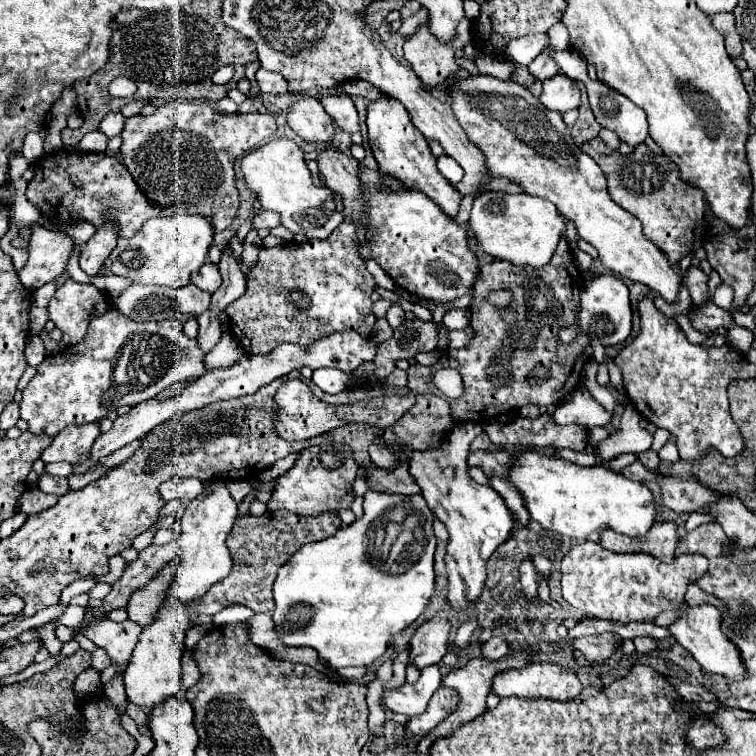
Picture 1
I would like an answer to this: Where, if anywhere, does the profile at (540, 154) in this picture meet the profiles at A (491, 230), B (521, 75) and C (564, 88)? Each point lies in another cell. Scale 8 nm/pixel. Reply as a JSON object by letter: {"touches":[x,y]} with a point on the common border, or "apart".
{"A":{"touches":[548,200]},"B":{"touches":[519,84]},"C":{"touches":[548,108]}}

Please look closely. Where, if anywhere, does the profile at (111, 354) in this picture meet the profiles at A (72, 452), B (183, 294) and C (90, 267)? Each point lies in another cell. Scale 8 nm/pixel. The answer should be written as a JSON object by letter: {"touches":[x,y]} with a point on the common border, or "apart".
{"A":{"touches":[74,424]},"B":{"touches":[139,321]},"C":"apart"}

